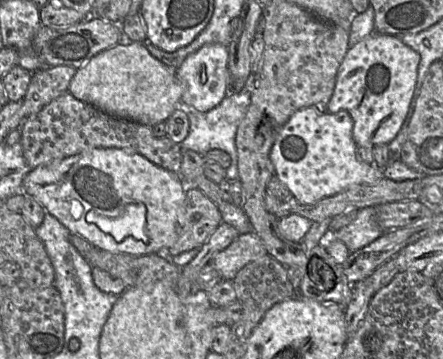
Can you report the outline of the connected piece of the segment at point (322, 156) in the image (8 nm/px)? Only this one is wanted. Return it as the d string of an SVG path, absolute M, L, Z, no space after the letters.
M308 107L296 111L280 129L270 151L270 160L274 166L275 175L300 203L315 204L352 186L376 184L385 178L384 169L377 167L374 161L372 164L367 164L359 160L358 146L353 138L353 127L353 119L346 110L330 113Z

